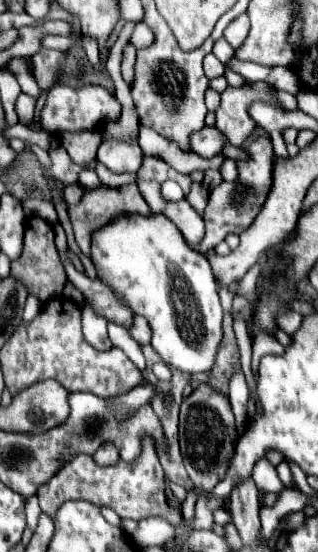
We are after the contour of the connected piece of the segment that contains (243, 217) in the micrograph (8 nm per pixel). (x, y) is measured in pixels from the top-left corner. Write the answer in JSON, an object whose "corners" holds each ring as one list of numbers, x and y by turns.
{"corners":[[255,139,249,145,249,159,247,161,239,161,239,179,233,183,223,181,219,187,215,187,209,195,209,205,205,209,205,239,199,243,197,251,199,253,207,253,207,249,217,247,229,233,241,233,245,231,251,221,255,219,255,215,261,211,269,187,271,187,271,167,273,167,273,147,269,139]]}

